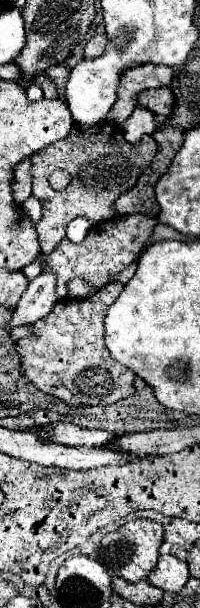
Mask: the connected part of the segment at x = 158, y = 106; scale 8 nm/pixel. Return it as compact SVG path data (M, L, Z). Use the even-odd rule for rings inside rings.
M168 87L148 89L136 97L136 103L138 103L138 107L152 111L160 119L160 117L164 117L164 113L168 113L168 105L172 105L172 95L168 93Z

